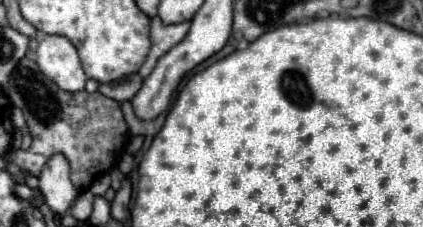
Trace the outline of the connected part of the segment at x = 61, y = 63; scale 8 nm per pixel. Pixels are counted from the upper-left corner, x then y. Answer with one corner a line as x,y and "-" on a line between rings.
44,36
36,50
36,64
62,90
84,90
86,74
74,44
66,36

